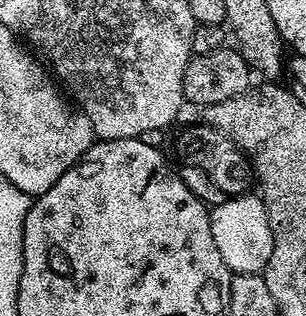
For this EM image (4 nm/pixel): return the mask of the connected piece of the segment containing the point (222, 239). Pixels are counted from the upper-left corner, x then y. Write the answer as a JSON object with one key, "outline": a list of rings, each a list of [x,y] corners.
{"outline":[[[244,194],[216,204],[210,211],[209,225],[219,256],[232,275],[254,276],[264,273],[274,250],[274,236],[270,228],[266,206],[260,195]]]}

